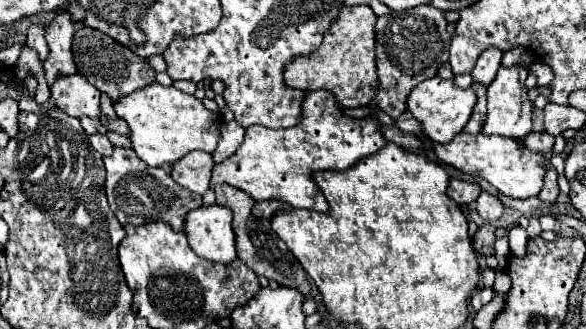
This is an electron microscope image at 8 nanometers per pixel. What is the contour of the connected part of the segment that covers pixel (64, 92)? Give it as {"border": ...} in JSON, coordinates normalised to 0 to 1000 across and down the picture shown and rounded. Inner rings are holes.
{"border":[[[137,222],[109,228],[85,264],[89,301],[99,331],[119,356],[167,356],[171,350],[171,277],[147,246]]]}

